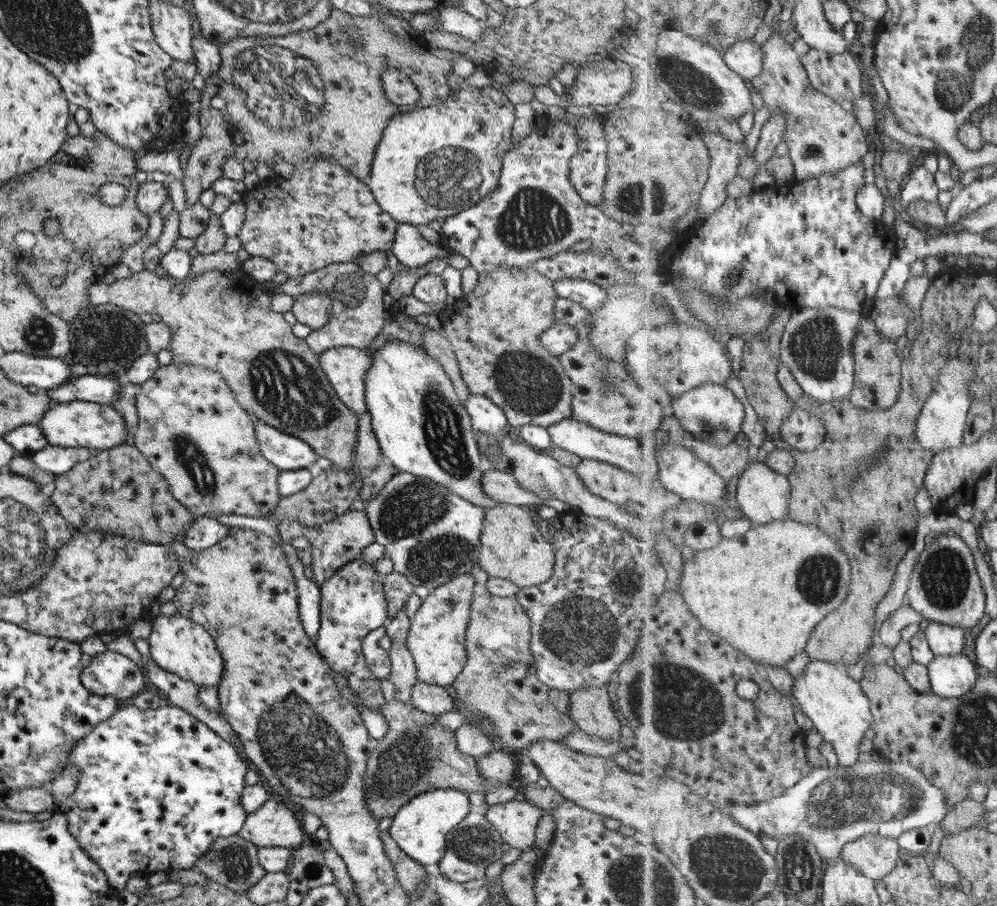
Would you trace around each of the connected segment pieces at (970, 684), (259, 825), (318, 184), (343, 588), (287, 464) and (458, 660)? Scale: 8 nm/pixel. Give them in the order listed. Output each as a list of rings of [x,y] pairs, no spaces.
[[[963,654],[936,656],[927,667],[935,698],[959,698],[969,694],[980,678],[973,660]]]
[[[273,798],[247,814],[237,834],[259,848],[294,849],[308,840],[296,814]]]
[[[307,157],[299,162],[295,162],[288,180],[280,179],[273,175],[265,181],[259,181],[250,190],[245,188],[245,193],[243,193],[243,199],[241,199],[240,203],[245,208],[245,220],[237,233],[237,238],[241,241],[241,248],[246,250],[249,256],[263,257],[271,261],[271,264],[275,264],[278,272],[285,273],[289,278],[304,276],[305,274],[326,268],[327,265],[337,262],[356,262],[356,258],[359,255],[367,254],[371,251],[386,252],[392,247],[394,232],[398,225],[398,222],[394,218],[391,218],[389,214],[380,210],[365,181],[359,181],[351,173],[347,173],[343,167],[339,167],[339,164],[333,163],[331,159],[323,159],[323,157]]]
[[[353,559],[340,566],[319,586],[319,629],[314,648],[332,673],[341,675],[347,681],[347,688],[353,691],[360,704],[369,708],[380,708],[386,703],[381,695],[379,679],[367,670],[361,654],[362,639],[375,628],[382,628],[387,622],[387,604],[383,590],[383,575],[373,569],[374,563]]]
[[[253,420],[259,452],[279,471],[310,469],[315,464],[315,451],[299,438]]]
[[[464,572],[461,576],[456,576],[449,582],[430,590],[425,599],[420,602],[419,609],[415,611],[415,615],[409,622],[404,640],[405,648],[414,662],[416,681],[449,688],[463,669],[466,661],[463,638],[469,617],[473,583],[473,577],[468,572]]]

